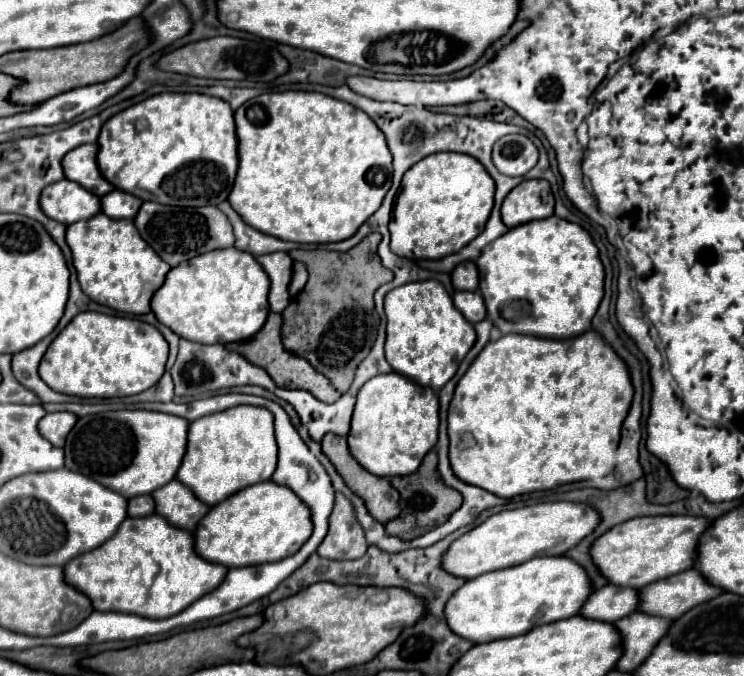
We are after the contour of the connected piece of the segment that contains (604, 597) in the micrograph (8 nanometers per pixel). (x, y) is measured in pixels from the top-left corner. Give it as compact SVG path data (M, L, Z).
M605 585L603 589L597 589L591 599L587 599L587 607L583 607L581 615L589 619L609 621L615 623L629 613L635 613L639 609L639 591L633 587L617 587L617 585Z

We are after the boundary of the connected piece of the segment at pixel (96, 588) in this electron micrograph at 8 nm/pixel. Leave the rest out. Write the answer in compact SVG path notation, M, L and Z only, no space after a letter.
M153 513L137 519L127 517L107 543L71 559L65 565L65 579L83 591L99 611L123 611L149 619L165 619L219 587L227 571L225 565L205 561L195 553L191 531L173 527L167 519Z

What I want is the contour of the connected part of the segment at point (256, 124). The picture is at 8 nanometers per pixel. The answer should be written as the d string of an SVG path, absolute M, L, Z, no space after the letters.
M307 91L263 93L259 97L249 99L247 103L243 103L243 107L239 107L235 111L235 123L237 123L237 139L239 139L239 171L237 171L233 191L229 195L229 203L231 203L231 207L235 207L235 211L241 215L241 219L245 223L249 223L249 227L255 227L267 235L275 235L279 239L287 239L287 241L295 241L295 243L343 241L343 239L351 237L361 227L361 223L379 209L385 193L391 187L393 167L391 167L391 153L387 151L385 135L369 119L369 115L365 115L363 111L359 111L357 107L353 107L345 101L333 99L323 93L307 93Z

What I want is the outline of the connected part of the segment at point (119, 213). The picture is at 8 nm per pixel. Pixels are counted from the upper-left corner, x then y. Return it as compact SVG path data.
M111 191L111 195L101 197L101 207L103 213L113 217L113 219L133 219L141 207L141 199L127 193L127 191Z

